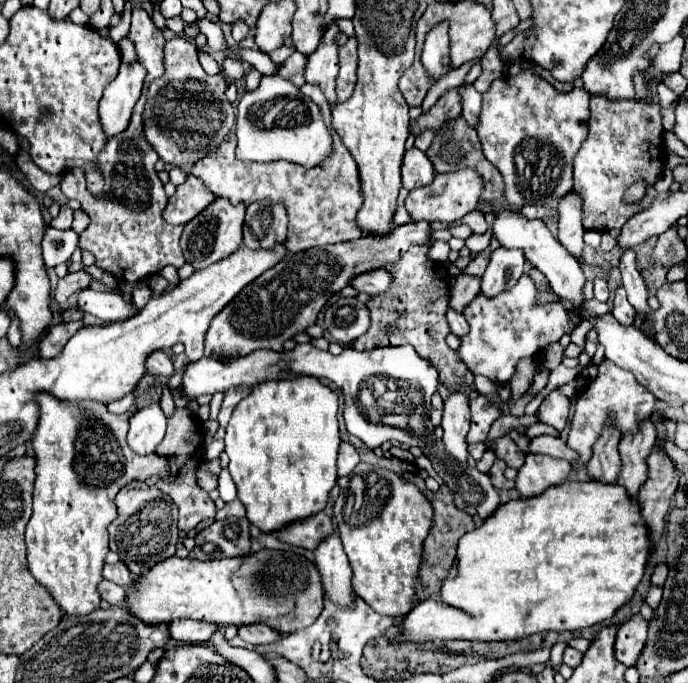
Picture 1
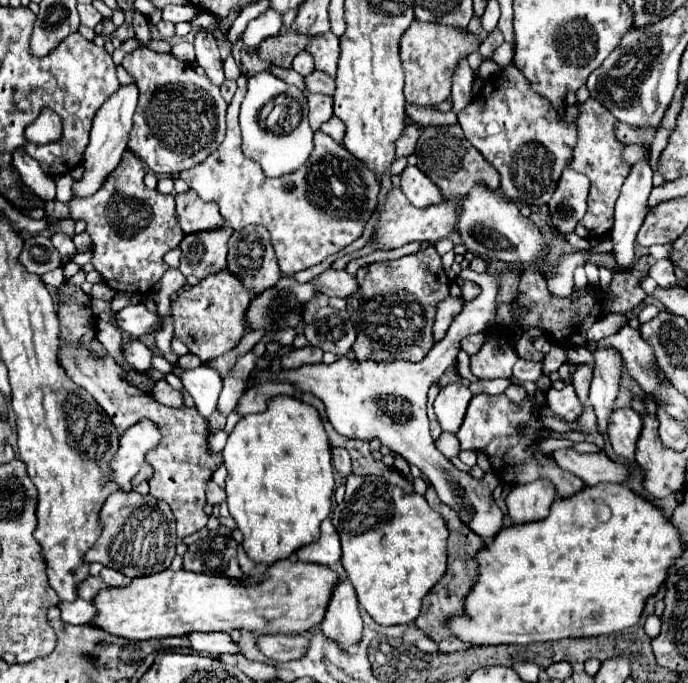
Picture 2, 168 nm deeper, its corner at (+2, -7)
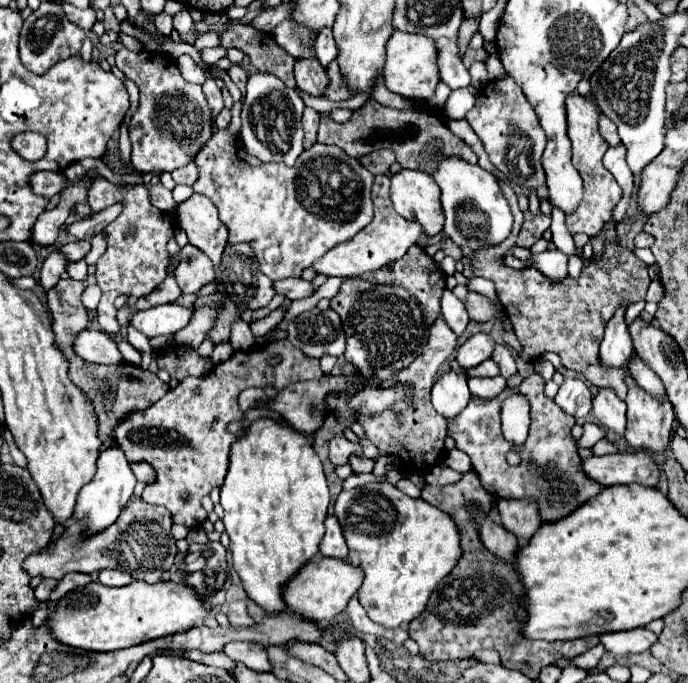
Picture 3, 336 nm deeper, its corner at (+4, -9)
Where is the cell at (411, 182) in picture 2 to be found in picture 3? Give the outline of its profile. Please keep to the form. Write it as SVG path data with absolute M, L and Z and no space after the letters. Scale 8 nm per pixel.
M399 171L391 177L391 201L399 215L419 221L427 235L443 229L439 187L431 175L421 171Z

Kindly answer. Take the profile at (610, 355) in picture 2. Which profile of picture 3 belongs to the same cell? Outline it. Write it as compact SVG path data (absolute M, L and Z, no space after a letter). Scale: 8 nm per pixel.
M623 305L615 311L611 321L607 323L605 337L603 337L601 349L599 349L599 365L603 369L623 367L623 363L629 359L631 353L633 353L633 343L631 343L629 331L627 331L625 305Z

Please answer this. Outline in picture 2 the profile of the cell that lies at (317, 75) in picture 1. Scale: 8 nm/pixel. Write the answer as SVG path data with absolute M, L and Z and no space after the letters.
M307 95L309 101L309 123L311 129L317 131L325 121L333 117L333 107L331 107L331 97L325 95Z

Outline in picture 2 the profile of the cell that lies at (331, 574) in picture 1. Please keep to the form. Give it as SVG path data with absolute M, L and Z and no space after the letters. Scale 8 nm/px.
M341 577L337 583L325 619L321 623L321 631L327 639L339 643L343 651L357 645L361 641L363 621L357 605L357 595L347 577Z

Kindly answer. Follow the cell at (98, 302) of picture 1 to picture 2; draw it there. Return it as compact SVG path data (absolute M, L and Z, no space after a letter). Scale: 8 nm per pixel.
M143 303L121 309L119 313L115 313L115 319L117 319L117 325L133 339L139 339L151 331L155 333L161 327L159 315L153 311L147 311Z

